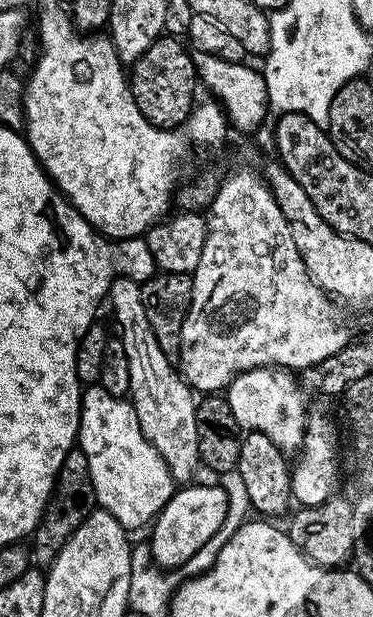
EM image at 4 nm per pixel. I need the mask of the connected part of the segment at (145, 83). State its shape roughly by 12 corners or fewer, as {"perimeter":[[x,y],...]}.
{"perimeter":[[162,35],[131,66],[139,110],[177,130],[195,107],[197,67]]}

